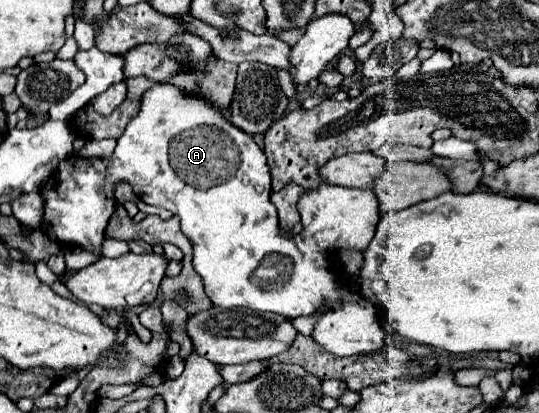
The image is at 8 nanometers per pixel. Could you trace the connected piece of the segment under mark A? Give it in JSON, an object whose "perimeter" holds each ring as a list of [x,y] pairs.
{"perimeter":[[[155,84],[145,92],[141,112],[127,124],[111,158],[75,158],[73,164],[71,158],[67,158],[59,164],[57,172],[47,180],[47,188],[43,184],[39,190],[45,210],[41,224],[43,232],[53,240],[83,246],[99,256],[101,242],[105,240],[103,232],[115,211],[113,192],[119,182],[131,184],[133,192],[143,202],[161,206],[181,218],[183,234],[193,242],[193,268],[203,278],[205,294],[215,306],[227,310],[249,308],[253,312],[273,312],[283,318],[321,312],[313,328],[313,338],[335,356],[371,354],[385,346],[385,332],[377,322],[375,304],[365,300],[355,290],[353,282],[337,276],[331,260],[337,252],[351,250],[351,240],[355,240],[355,250],[365,250],[375,236],[375,224],[379,224],[381,212],[371,190],[329,184],[307,190],[297,202],[303,230],[299,234],[281,232],[277,210],[269,202],[271,174],[267,172],[263,150],[249,134],[227,122],[217,108],[211,108],[205,100],[187,96],[171,84]]]}

